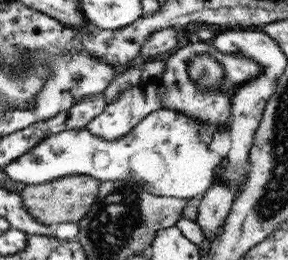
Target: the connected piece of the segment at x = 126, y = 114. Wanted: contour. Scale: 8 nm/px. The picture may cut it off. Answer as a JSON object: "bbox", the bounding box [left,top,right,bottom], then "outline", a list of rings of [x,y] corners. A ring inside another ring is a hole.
{"bbox":[84,41,264,140],"outline":[[[200,41],[185,45],[165,60],[165,67],[164,74],[154,81],[121,92],[115,101],[106,105],[106,109],[101,115],[98,115],[84,128],[106,140],[121,139],[129,134],[147,115],[159,109],[174,108],[175,111],[181,111],[185,115],[206,121],[208,125],[212,125],[215,129],[227,129],[232,114],[231,106],[233,105],[230,95],[241,83],[253,80],[259,77],[259,74],[263,74],[264,69],[259,63],[241,54],[220,52],[211,41]],[[197,54],[211,54],[220,63],[220,66],[223,66],[223,82],[219,86],[205,88],[205,86],[199,86],[191,80],[189,67],[194,55]]]}

